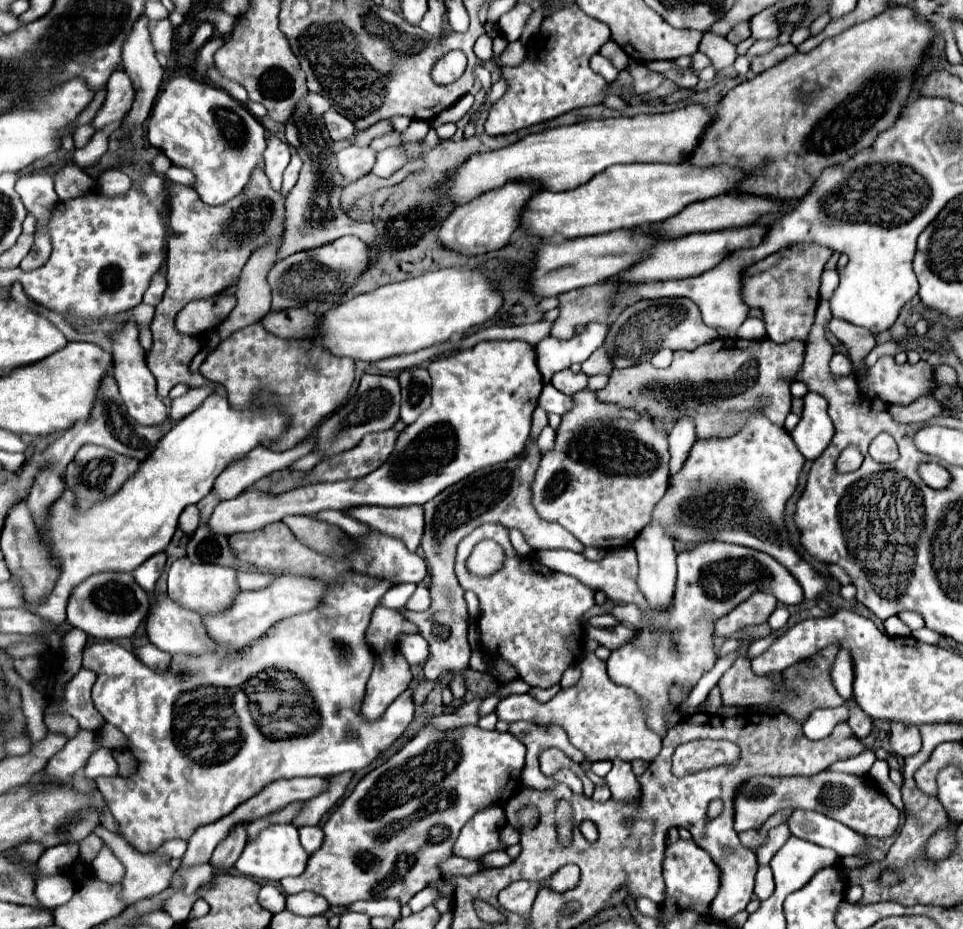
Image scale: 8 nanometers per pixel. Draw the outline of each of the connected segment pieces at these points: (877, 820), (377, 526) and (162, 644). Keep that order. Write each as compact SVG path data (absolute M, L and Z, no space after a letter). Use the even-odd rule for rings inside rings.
M820 772L810 778L804 776L792 776L792 778L754 778L740 794L736 794L736 816L734 816L734 828L736 832L760 828L774 812L784 808L800 808L800 810L816 810L828 818L834 818L854 832L860 832L864 836L876 836L886 838L892 836L900 822L900 812L896 806L886 798L884 792L874 784L870 776L856 776L856 774L844 774L844 772Z
M354 506L346 510L348 516L370 526L372 530L394 536L406 544L410 552L416 552L424 534L424 508L380 508L380 506Z
M166 594L158 596L156 602L152 602L150 614L148 614L148 638L150 642L168 652L168 654L186 654L186 656L200 656L200 654L208 654L216 650L216 642L214 638L210 638L210 634L206 632L206 626L202 624L202 618L196 616L196 612L188 612L186 608L180 608L176 602L172 602Z

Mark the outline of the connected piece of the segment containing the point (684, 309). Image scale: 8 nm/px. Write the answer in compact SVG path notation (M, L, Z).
M656 298L656 300L640 300L624 308L624 312L610 326L604 346L614 368L628 368L640 362L648 362L652 354L658 352L660 348L694 350L712 340L714 340L714 328L702 322L702 314L692 300Z

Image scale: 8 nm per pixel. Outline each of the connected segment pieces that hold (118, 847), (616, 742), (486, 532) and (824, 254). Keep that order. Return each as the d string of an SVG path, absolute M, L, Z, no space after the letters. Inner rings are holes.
M98 826L94 834L98 834L112 848L112 852L116 852L126 868L122 880L122 898L128 904L134 904L136 900L142 900L146 896L154 896L170 886L174 868L170 866L168 856L140 854L124 838L106 830L104 826Z
M586 652L580 660L582 676L572 688L560 690L550 702L538 702L530 694L510 694L504 698L496 714L504 722L534 722L538 726L562 726L570 738L570 742L584 752L588 762L598 760L644 760L652 762L662 748L662 738L656 736L646 724L644 716L640 716L640 704L636 704L636 696L630 688L614 684L606 674L606 662L600 660L594 652Z
M482 524L476 528L476 532L460 542L456 556L456 574L462 588L476 592L480 598L482 650L494 654L498 652L498 656L512 662L520 678L530 686L550 688L552 684L560 682L562 672L574 664L574 658L578 658L580 638L584 636L580 616L596 602L594 590L584 586L580 580L574 580L566 574L542 570L546 568L540 562L516 554L510 544L508 530L498 524ZM486 538L498 542L504 548L504 566L496 574L488 576L488 580L464 580L464 562L468 560L472 548Z
M792 244L744 268L742 300L750 308L760 308L764 312L764 324L770 340L778 344L790 340L800 340L800 342L808 340L820 300L818 288L820 288L822 268L830 256L832 250L822 244Z

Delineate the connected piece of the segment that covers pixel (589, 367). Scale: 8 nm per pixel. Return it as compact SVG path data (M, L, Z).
M604 346L598 348L584 364L582 364L582 372L586 376L596 376L596 374L608 374L612 372L612 364L608 364L608 358L604 356Z

